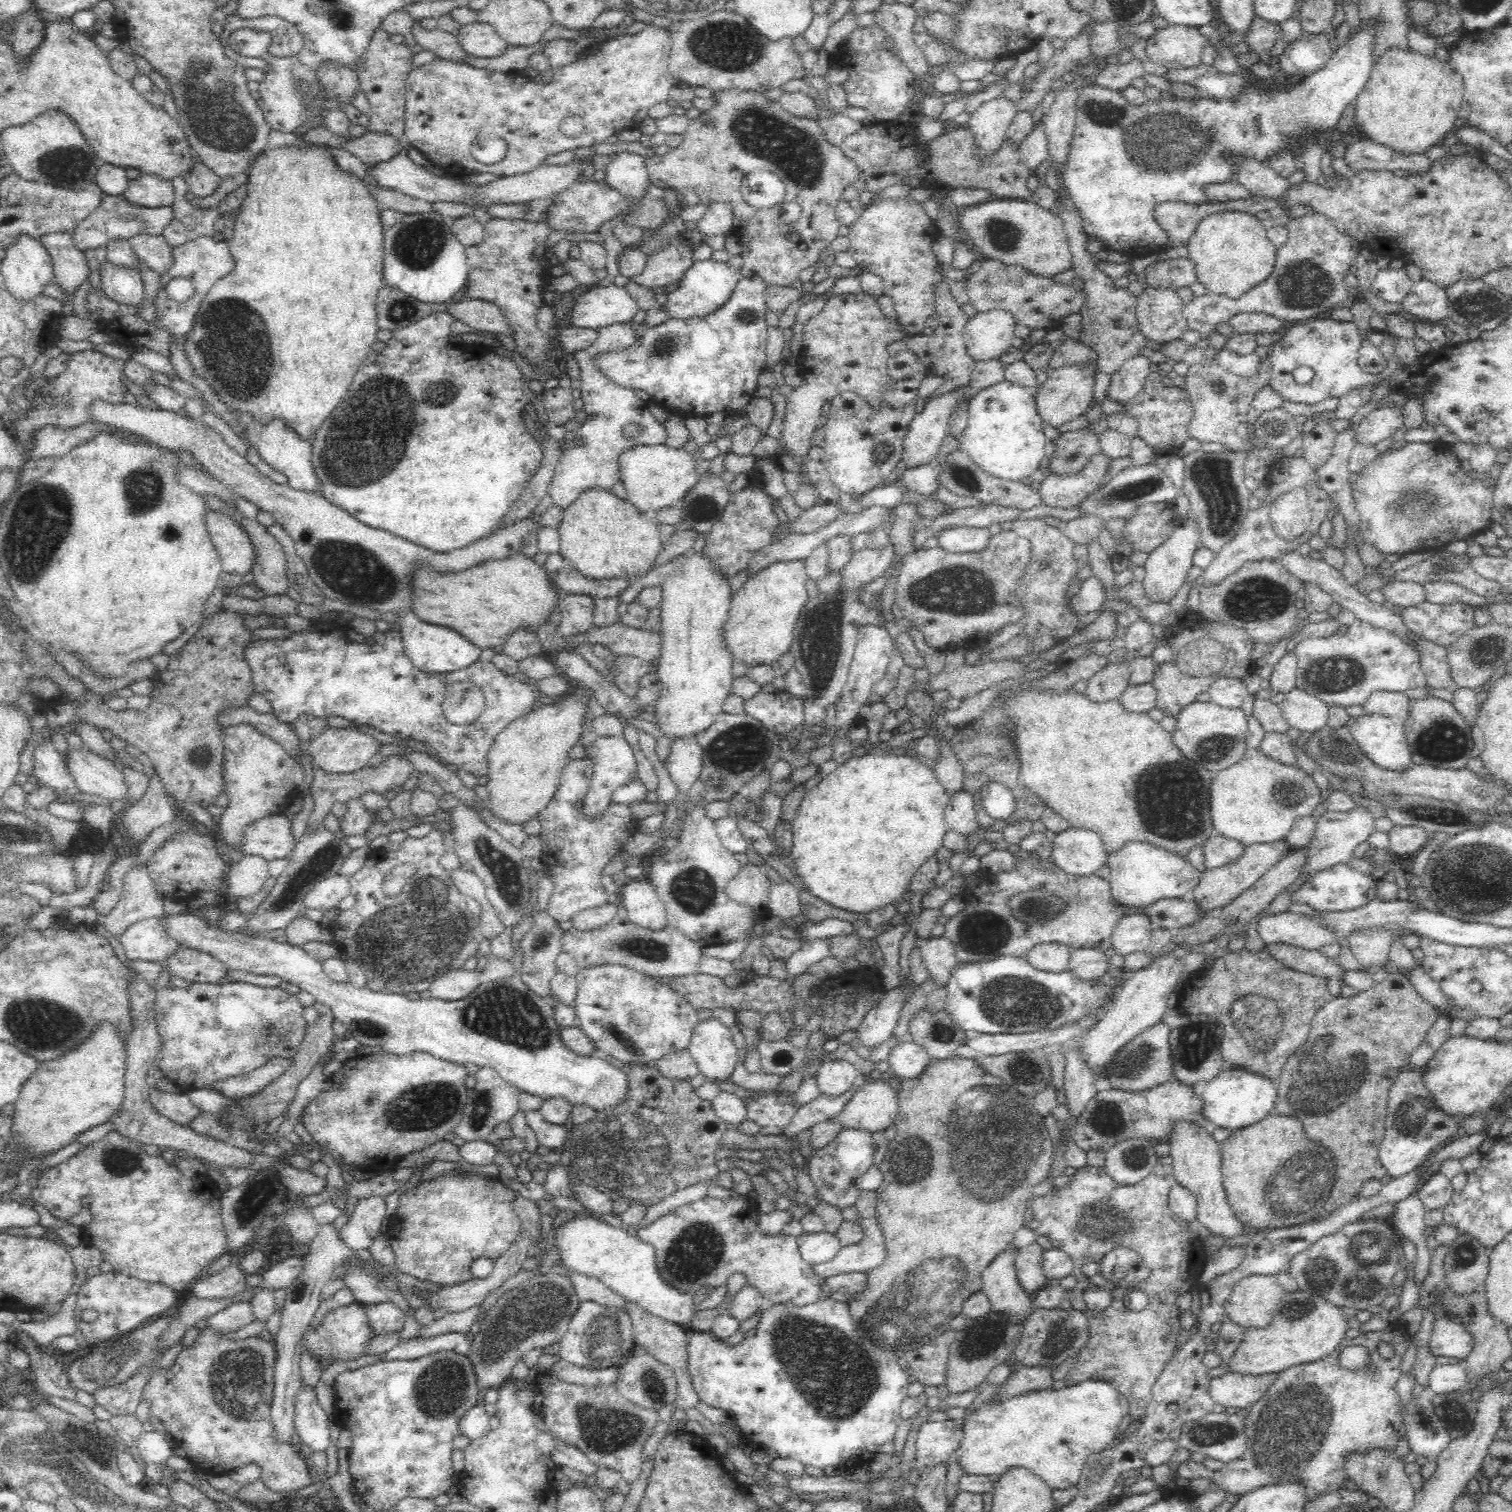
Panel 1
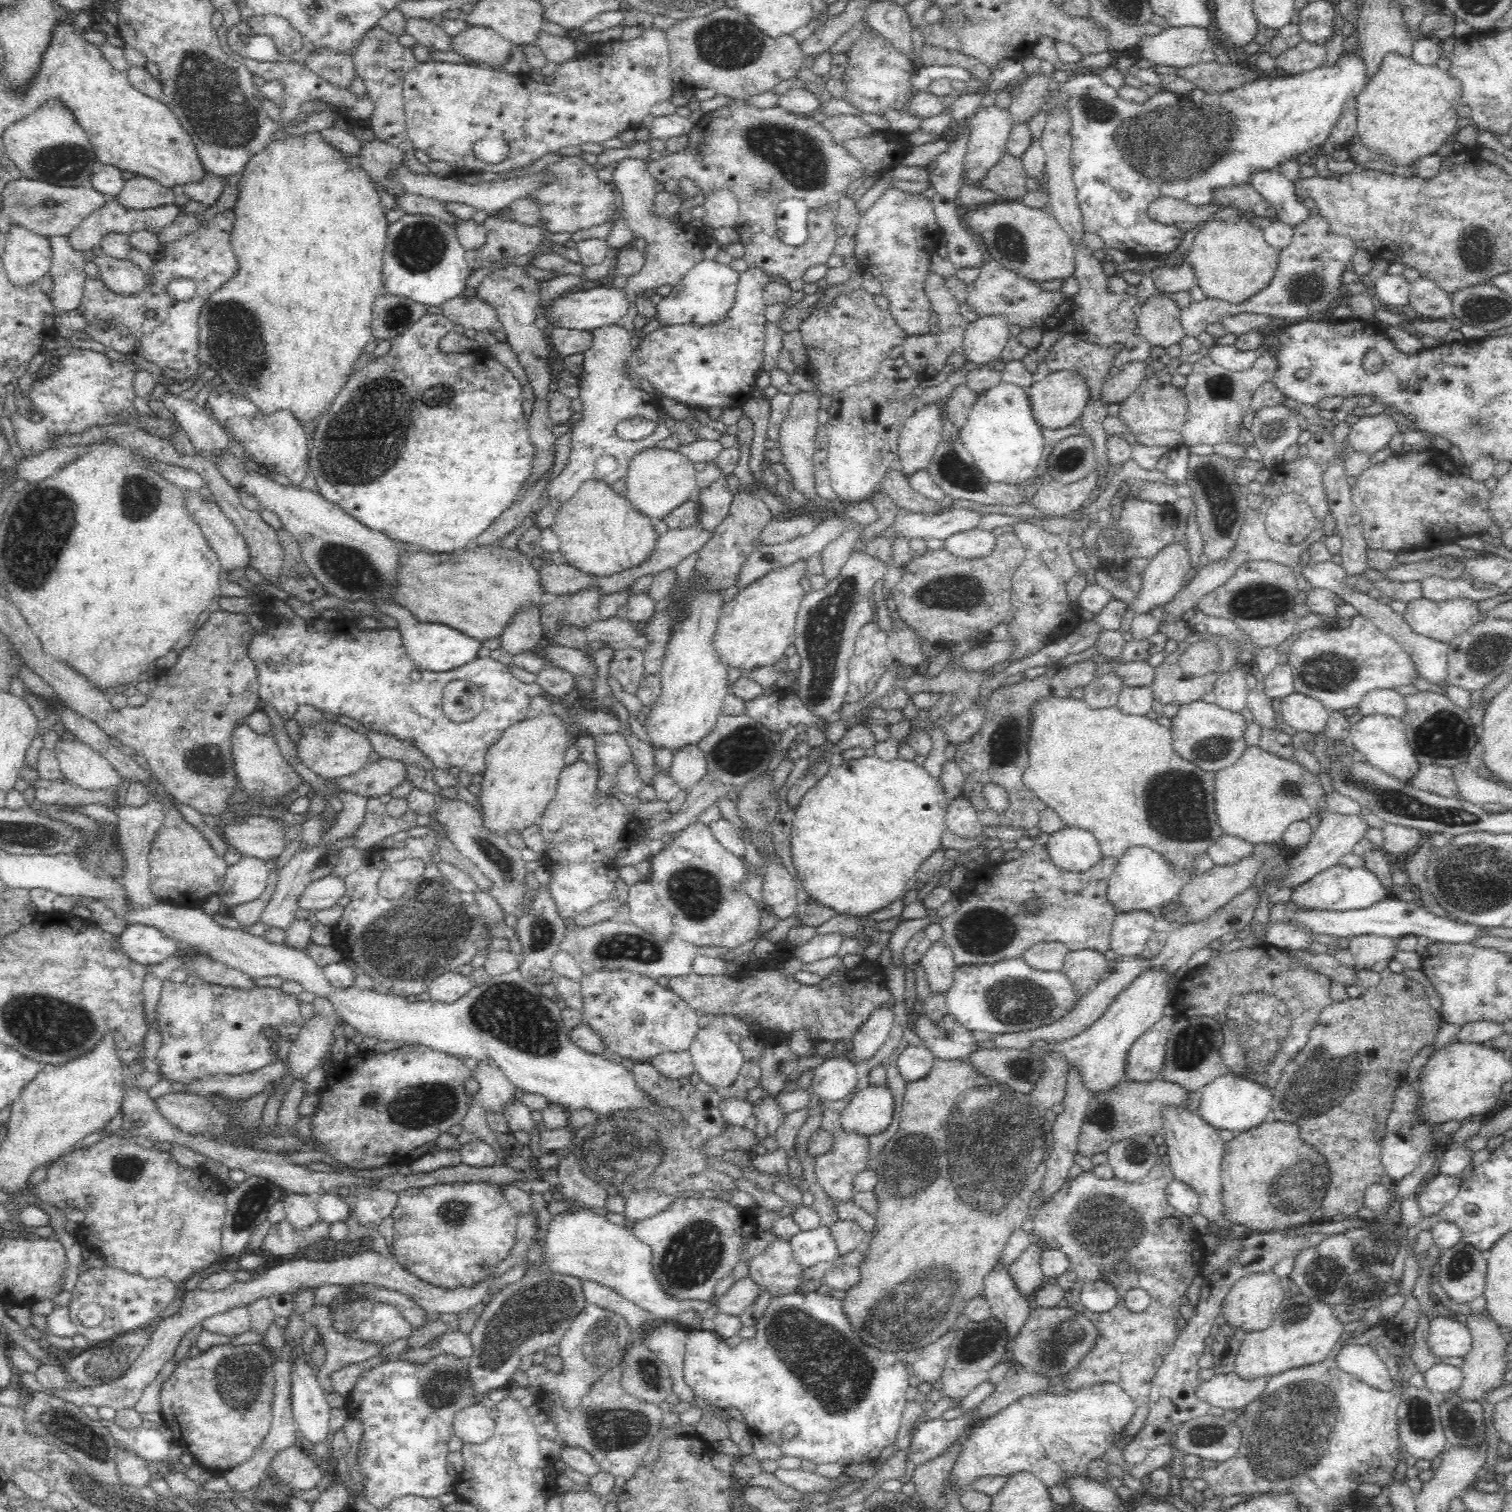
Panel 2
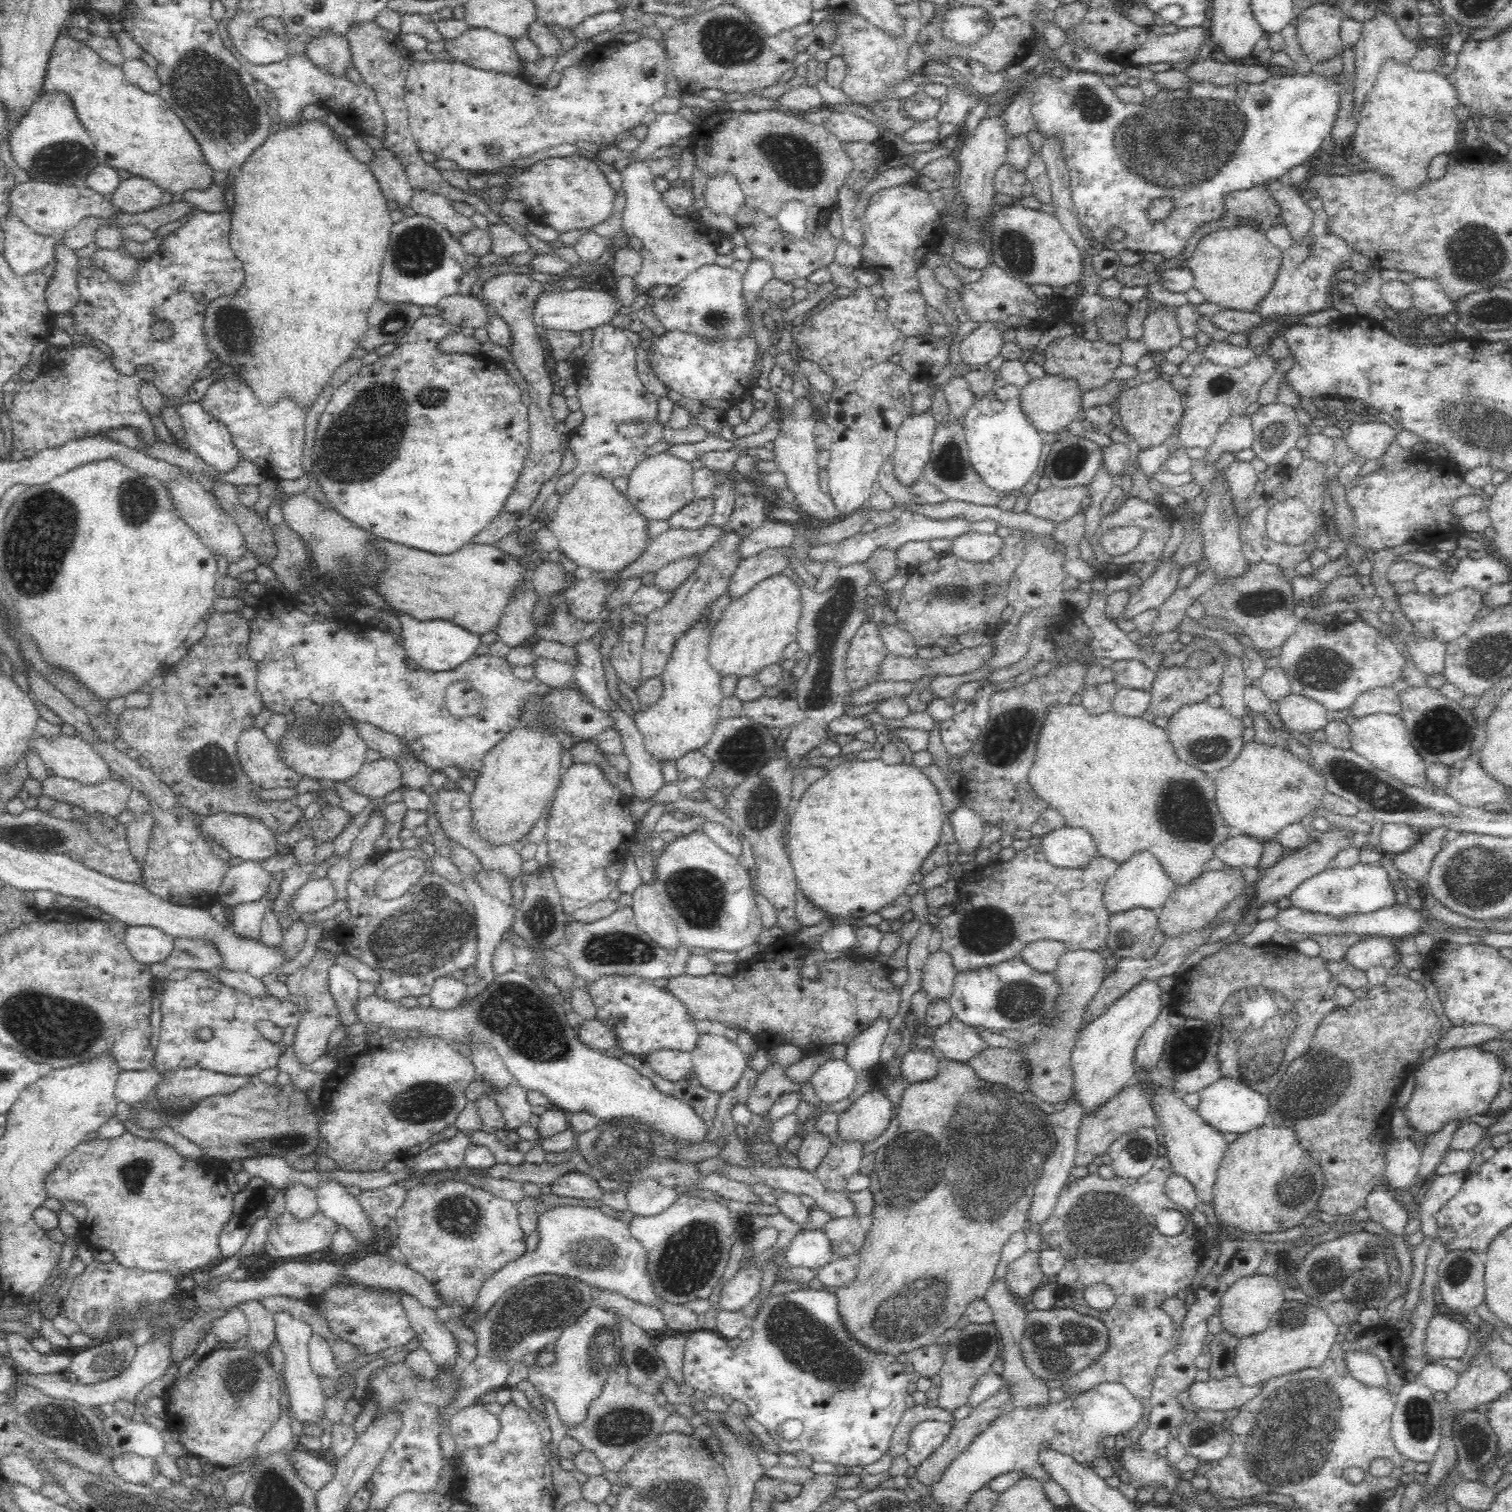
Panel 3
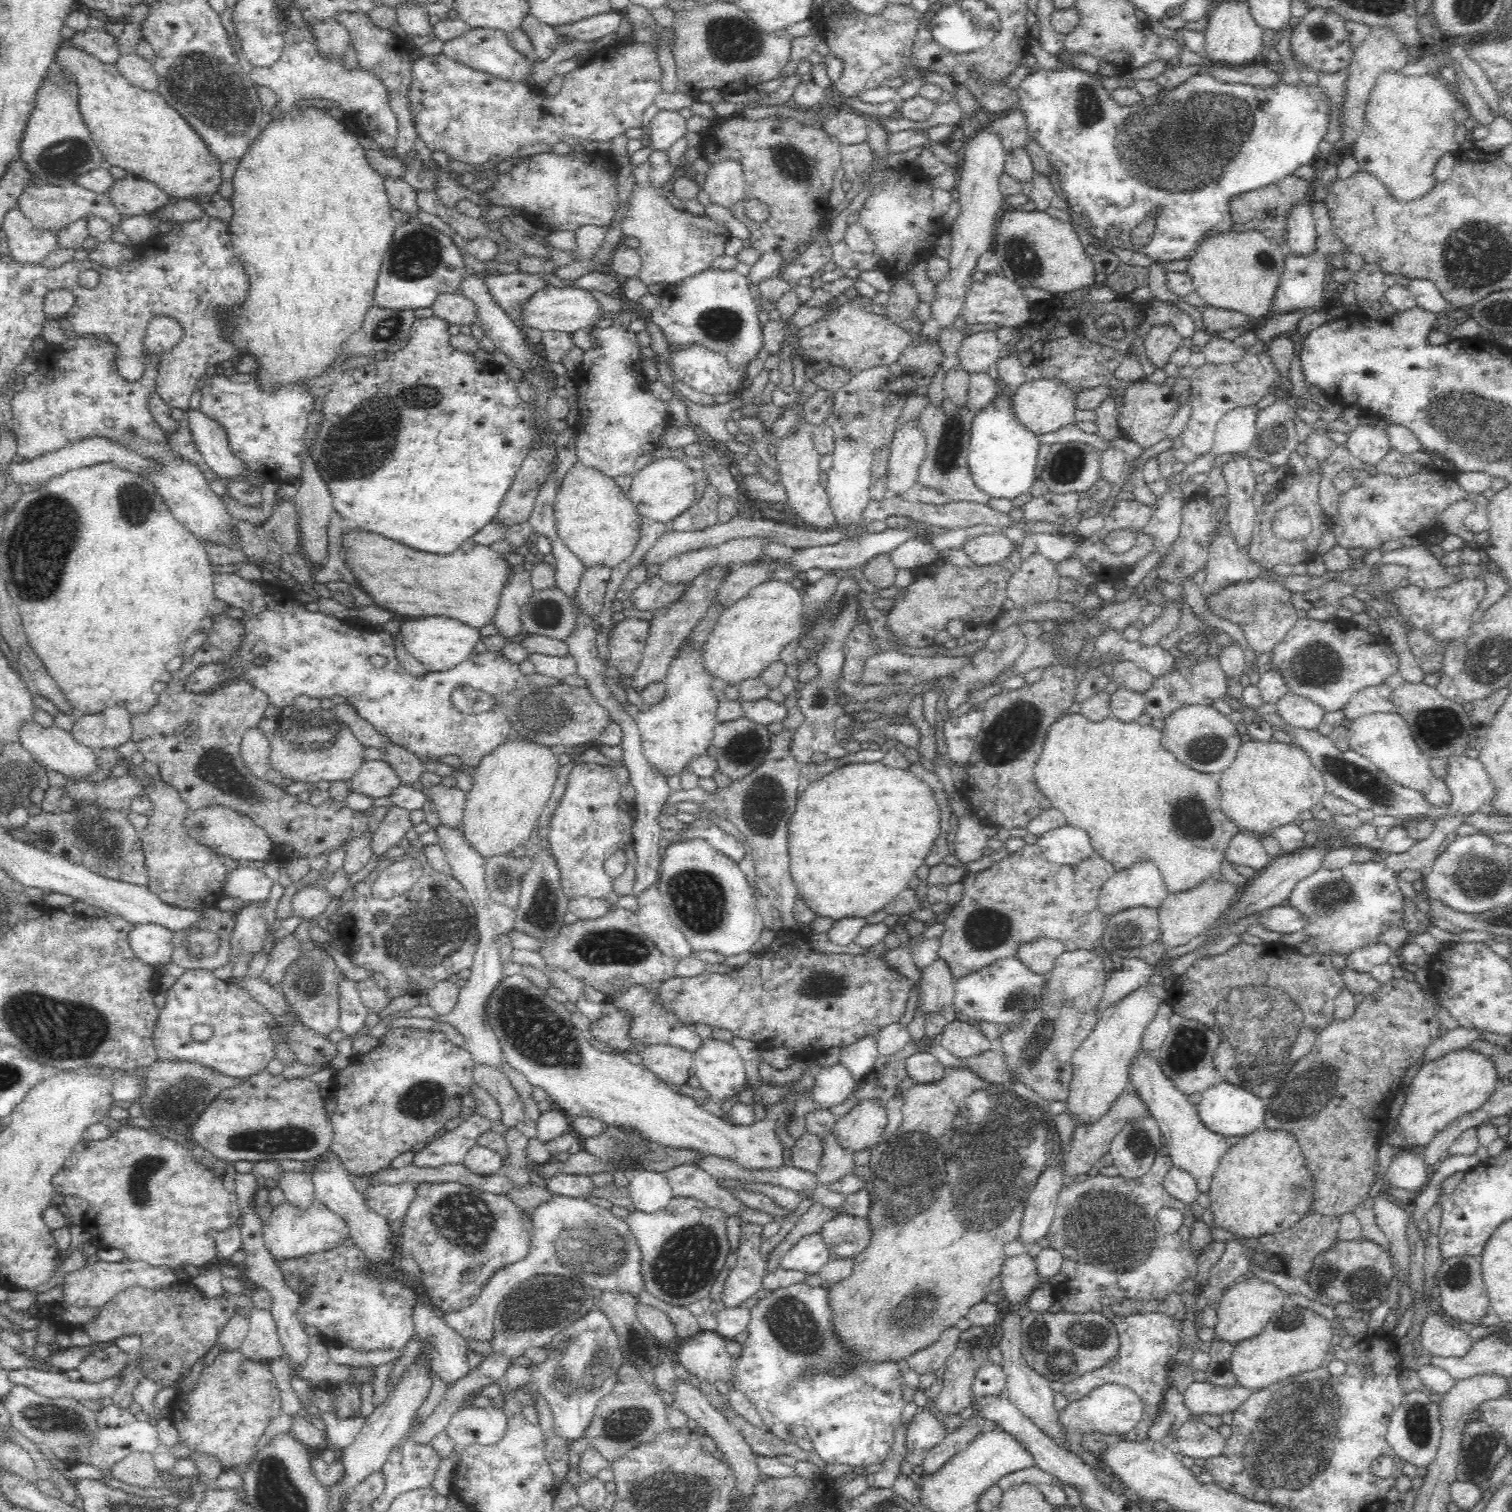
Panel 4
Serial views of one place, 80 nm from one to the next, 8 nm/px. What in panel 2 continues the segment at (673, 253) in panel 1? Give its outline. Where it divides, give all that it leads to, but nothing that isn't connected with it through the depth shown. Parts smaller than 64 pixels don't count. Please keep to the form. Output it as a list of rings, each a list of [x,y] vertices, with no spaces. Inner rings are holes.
[[[622,158],[620,162],[616,162],[616,166],[611,175],[612,184],[619,190],[623,200],[622,214],[636,237],[646,239],[647,246],[643,254],[645,256],[645,264],[640,272],[634,273],[634,276],[629,276],[627,285],[623,291],[627,294],[630,306],[628,314],[623,316],[618,322],[630,333],[637,333],[633,322],[637,312],[634,303],[635,296],[644,293],[650,288],[658,288],[665,284],[674,286],[679,283],[686,273],[696,264],[705,260],[702,255],[706,240],[711,236],[705,226],[694,227],[690,226],[687,219],[678,223],[672,223],[670,219],[664,217],[656,217],[650,209],[652,198],[656,194],[654,189],[657,185],[656,179],[648,172],[648,165],[644,158]]]

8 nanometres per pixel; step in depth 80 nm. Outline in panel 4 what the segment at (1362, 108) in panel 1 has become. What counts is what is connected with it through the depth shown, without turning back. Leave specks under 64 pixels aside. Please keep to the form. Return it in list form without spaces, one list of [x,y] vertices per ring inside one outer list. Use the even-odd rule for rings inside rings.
[[[1382,70],[1380,75],[1378,75],[1376,84],[1372,89],[1368,105],[1366,108],[1366,113],[1364,116],[1364,127],[1360,136],[1356,139],[1353,144],[1353,156],[1356,158],[1359,165],[1360,171],[1366,171],[1381,180],[1386,186],[1387,190],[1396,200],[1416,200],[1420,196],[1424,196],[1430,188],[1434,187],[1437,180],[1434,179],[1432,175],[1432,170],[1434,170],[1434,164],[1436,160],[1446,153],[1455,153],[1459,150],[1460,144],[1454,139],[1454,134],[1456,134],[1457,122],[1454,120],[1455,111],[1459,108],[1461,104],[1460,98],[1456,95],[1456,92],[1448,85],[1436,72],[1425,74],[1422,76],[1408,76],[1407,74],[1402,74],[1400,70]]]

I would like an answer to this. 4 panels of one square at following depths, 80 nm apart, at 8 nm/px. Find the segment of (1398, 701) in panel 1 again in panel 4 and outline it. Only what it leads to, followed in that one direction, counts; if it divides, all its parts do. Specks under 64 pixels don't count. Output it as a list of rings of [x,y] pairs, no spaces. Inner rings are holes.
[[[1388,684],[1374,685],[1358,691],[1343,708],[1345,718],[1358,718],[1370,713],[1393,712],[1392,689]]]

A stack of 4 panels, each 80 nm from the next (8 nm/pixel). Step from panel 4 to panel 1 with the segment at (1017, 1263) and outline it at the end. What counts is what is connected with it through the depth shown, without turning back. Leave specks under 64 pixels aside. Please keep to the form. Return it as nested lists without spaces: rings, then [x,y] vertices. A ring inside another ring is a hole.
[[[1036,1241],[1016,1250],[1015,1269],[1018,1280],[1028,1293],[1036,1292],[1048,1284],[1042,1264],[1044,1251]]]

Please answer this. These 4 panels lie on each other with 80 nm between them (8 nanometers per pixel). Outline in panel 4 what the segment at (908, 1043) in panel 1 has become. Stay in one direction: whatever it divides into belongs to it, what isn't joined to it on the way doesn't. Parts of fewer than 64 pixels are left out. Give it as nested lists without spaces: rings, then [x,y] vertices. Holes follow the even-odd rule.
[[[926,1048],[906,1058],[905,1068],[907,1076],[914,1081],[914,1084],[937,1082],[945,1074],[945,1067]]]

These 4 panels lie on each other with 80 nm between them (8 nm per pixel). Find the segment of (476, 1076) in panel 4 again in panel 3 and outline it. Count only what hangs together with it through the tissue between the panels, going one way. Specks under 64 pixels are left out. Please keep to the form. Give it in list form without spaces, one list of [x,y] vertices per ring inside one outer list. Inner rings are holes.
[[[513,1084],[491,1094],[506,1119],[506,1129],[516,1129],[530,1120],[532,1106],[528,1104],[526,1094],[527,1091],[520,1084]]]

